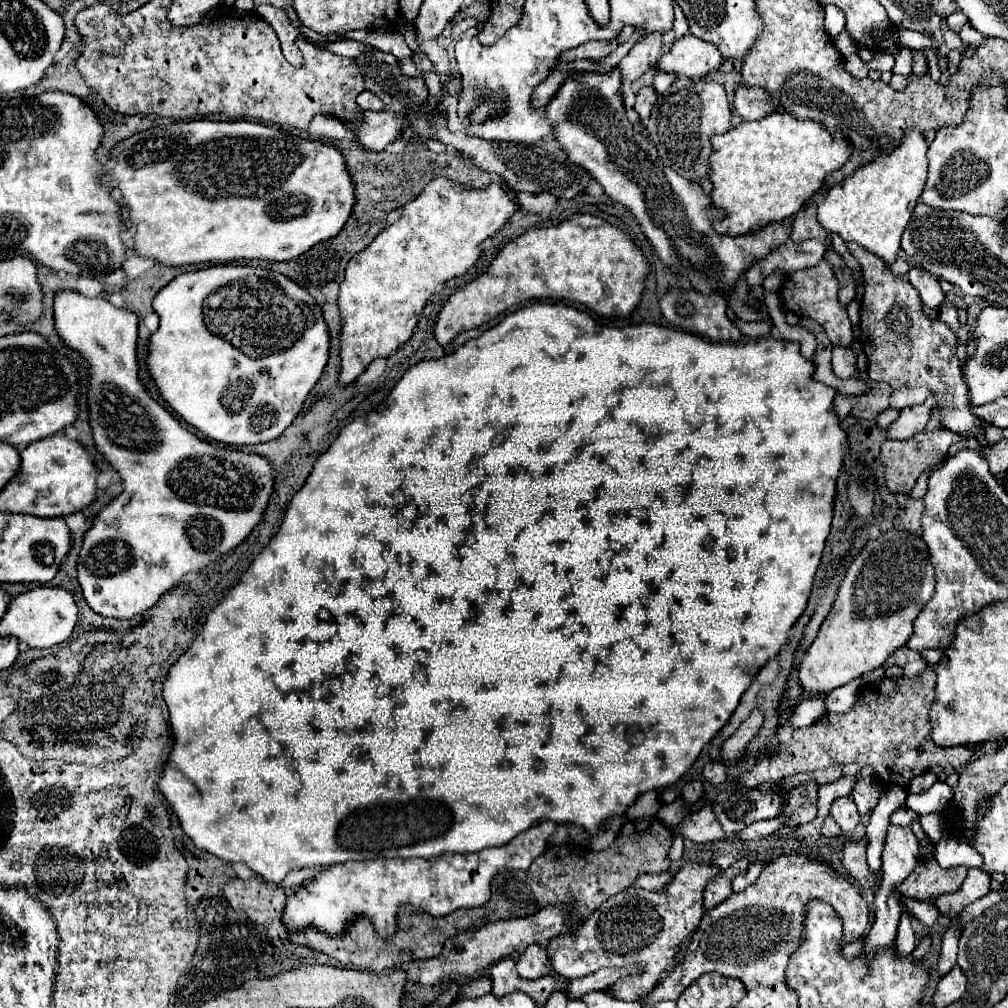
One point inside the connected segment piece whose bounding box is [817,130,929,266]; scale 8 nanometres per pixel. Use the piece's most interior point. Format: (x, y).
(871, 207)

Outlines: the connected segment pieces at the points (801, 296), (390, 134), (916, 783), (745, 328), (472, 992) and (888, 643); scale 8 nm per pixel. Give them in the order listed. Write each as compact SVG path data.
M821 260L813 268L801 270L797 274L793 274L791 278L787 278L783 282L783 290L781 290L779 298L781 298L781 302L787 310L793 310L793 312L799 310L801 316L817 320L825 328L829 340L835 346L849 346L851 344L851 340L853 340L851 322L847 318L847 310L837 300L837 278L835 278L831 266L825 260Z
M365 112L357 128L353 128L357 142L363 150L381 152L387 144L397 140L397 132L409 128L405 116L393 116L389 112Z
M925 772L925 774L917 776L917 778L911 782L911 786L909 786L909 792L921 794L921 792L929 790L929 788L931 788L931 786L933 786L937 780L939 780L939 778L937 778L937 774L933 774L933 772Z
M737 318L735 326L741 330L743 336L749 336L749 338L763 338L765 336L767 338L773 324L767 321L746 322Z
M481 978L481 980L473 980L465 986L459 988L459 996L467 996L467 998L479 998L491 992L491 982L489 978Z
M889 528L879 538L869 540L847 568L831 612L801 660L799 682L805 692L829 694L863 672L879 668L889 654L907 644L913 620L933 596L933 588L931 554L921 536Z

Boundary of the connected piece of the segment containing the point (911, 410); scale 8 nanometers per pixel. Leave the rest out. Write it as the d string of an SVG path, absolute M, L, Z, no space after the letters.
M929 398L925 404L907 406L899 412L899 418L889 424L887 438L889 440L909 440L911 436L923 432L933 410L933 400Z

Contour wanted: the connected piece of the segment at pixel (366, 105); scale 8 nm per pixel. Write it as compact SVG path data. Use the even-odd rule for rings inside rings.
M361 92L357 96L357 104L361 110L381 110L383 108L383 102L379 98L375 98L373 94L367 94L367 92Z

